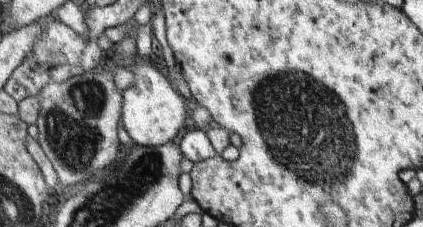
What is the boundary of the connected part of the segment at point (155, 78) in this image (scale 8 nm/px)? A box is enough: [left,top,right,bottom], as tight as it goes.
[122,59,190,146]

